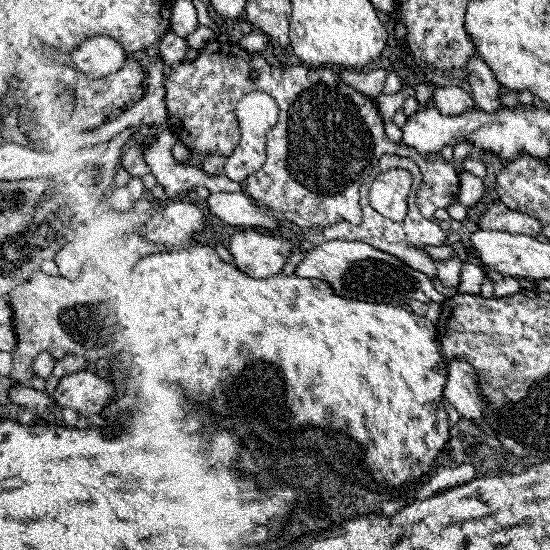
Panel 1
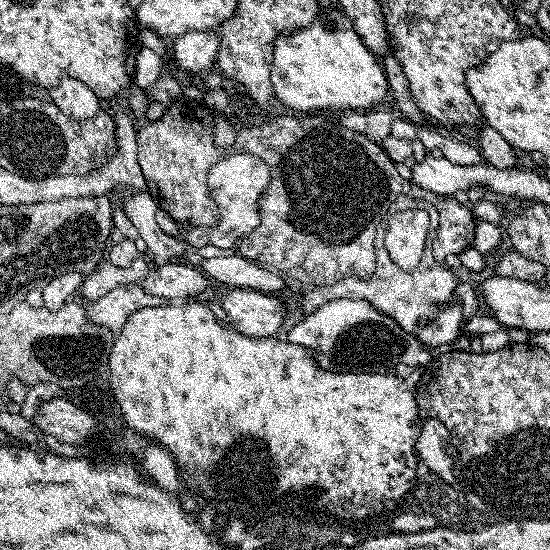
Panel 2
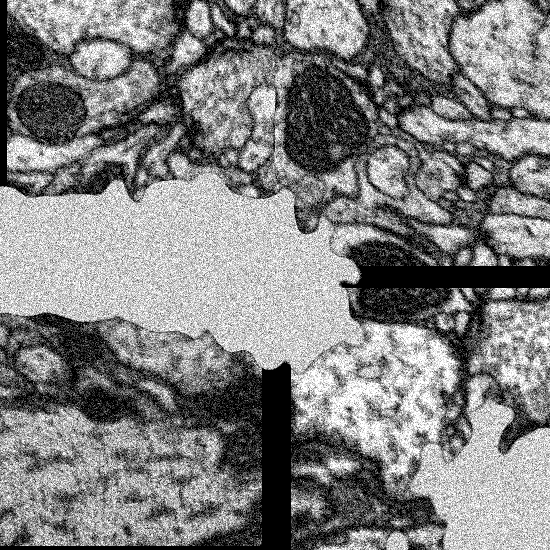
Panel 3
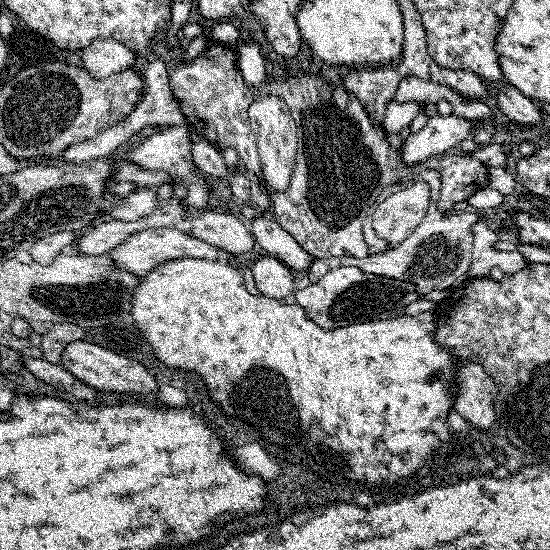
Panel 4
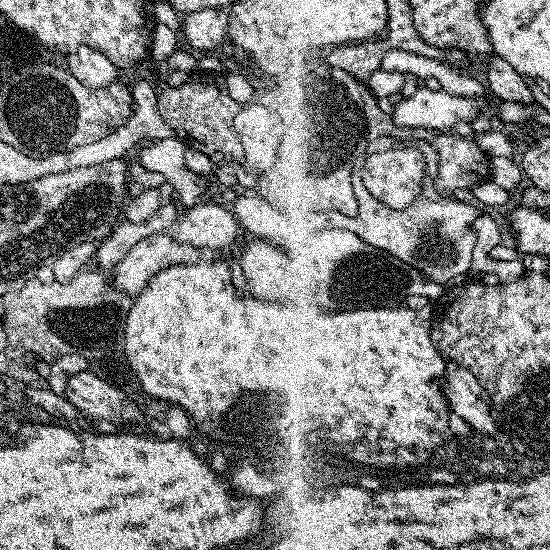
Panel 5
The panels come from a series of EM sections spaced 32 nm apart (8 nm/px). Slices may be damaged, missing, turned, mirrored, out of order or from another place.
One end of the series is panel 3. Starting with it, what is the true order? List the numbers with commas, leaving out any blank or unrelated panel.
3, 1, 2, 5, 4

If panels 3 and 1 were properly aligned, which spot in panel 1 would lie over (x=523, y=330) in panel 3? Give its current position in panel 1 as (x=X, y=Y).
(x=491, y=322)

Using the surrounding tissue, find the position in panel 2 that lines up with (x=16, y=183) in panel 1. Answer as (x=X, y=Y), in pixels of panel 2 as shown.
(x=10, y=209)

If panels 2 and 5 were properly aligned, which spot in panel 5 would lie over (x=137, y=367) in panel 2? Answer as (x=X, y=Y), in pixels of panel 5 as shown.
(x=150, y=338)

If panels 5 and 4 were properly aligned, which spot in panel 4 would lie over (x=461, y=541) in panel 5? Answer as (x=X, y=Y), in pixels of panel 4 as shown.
(x=446, y=542)

